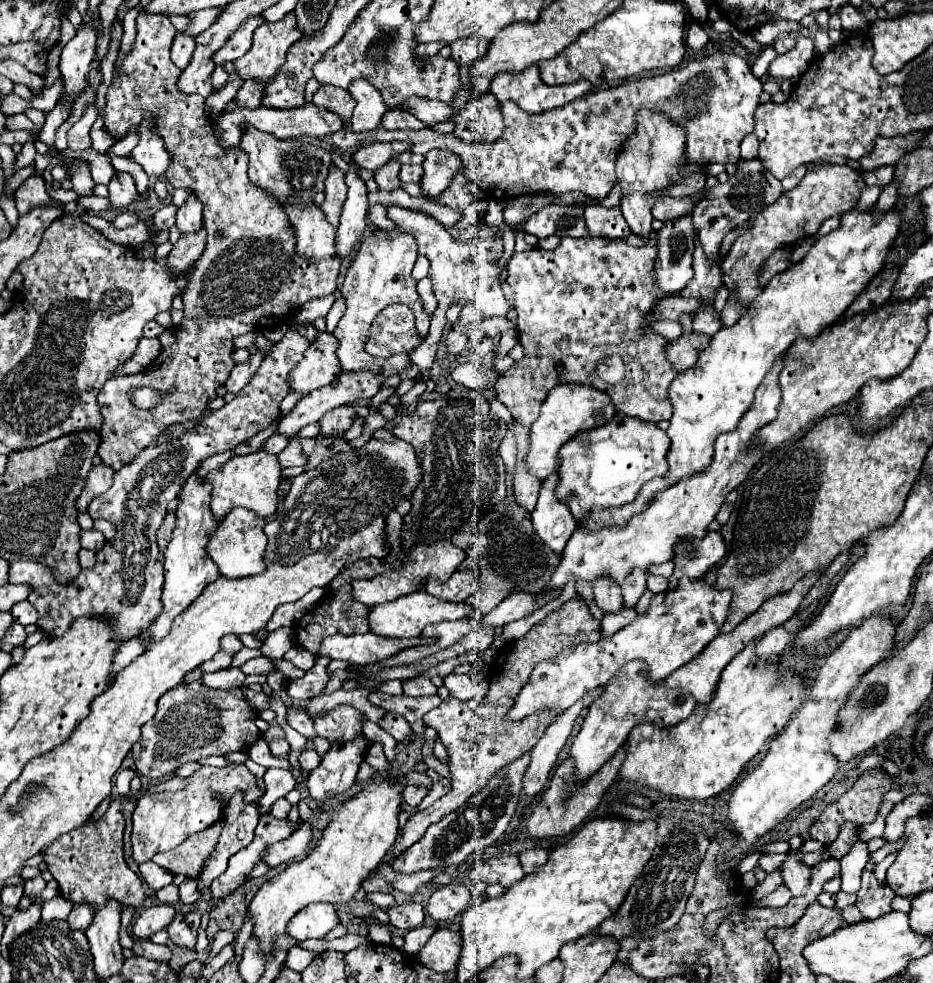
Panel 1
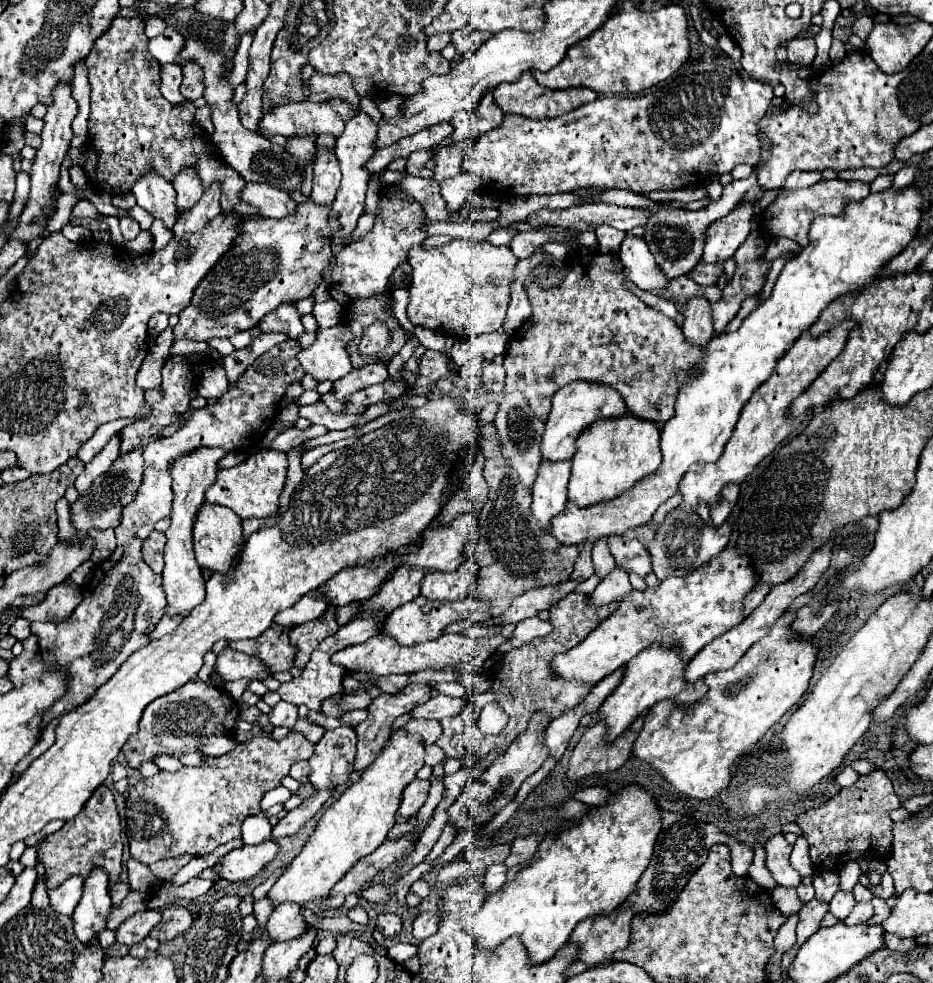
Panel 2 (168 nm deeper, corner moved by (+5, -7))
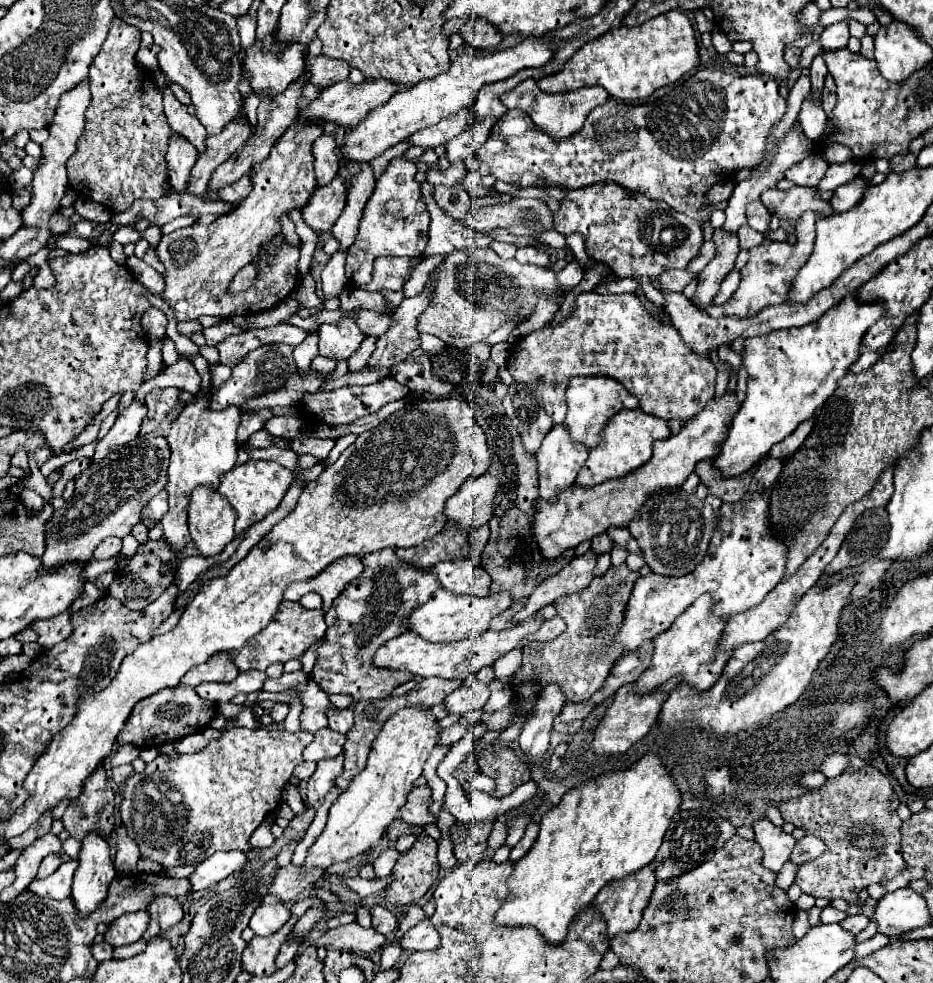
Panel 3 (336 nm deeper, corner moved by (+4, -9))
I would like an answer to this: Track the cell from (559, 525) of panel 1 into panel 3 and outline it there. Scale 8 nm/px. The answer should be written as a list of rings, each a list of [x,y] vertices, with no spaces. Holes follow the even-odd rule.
[[[556,424],[542,442],[538,458],[540,498],[554,500],[560,490],[574,484],[578,470],[588,458],[588,448],[570,438],[564,424]]]

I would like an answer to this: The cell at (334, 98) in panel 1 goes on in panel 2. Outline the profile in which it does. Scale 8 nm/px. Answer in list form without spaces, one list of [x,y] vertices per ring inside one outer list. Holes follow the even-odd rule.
[[[313,74],[309,82],[309,102],[329,102],[329,100],[345,100],[353,110],[359,108],[359,98],[353,94],[353,86],[349,86],[349,78],[329,78],[323,74]]]

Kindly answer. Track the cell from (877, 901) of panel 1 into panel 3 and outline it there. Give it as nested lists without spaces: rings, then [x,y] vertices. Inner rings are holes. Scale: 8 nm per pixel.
[[[856,914],[856,916],[848,916],[848,918],[844,918],[844,920],[840,922],[840,926],[842,926],[846,932],[850,932],[850,934],[858,934],[858,932],[862,932],[862,930],[868,926],[868,922],[870,922],[868,916],[864,916],[864,914]]]

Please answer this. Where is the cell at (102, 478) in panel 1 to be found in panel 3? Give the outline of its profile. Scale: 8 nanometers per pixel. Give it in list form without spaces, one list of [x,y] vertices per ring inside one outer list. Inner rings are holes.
[[[134,398],[134,400],[130,402],[130,406],[126,406],[126,408],[118,414],[116,424],[114,424],[114,428],[108,432],[108,436],[98,444],[96,454],[94,454],[94,460],[98,462],[98,460],[106,458],[106,454],[108,454],[110,450],[120,448],[120,446],[132,442],[132,440],[138,436],[138,432],[140,432],[140,426],[142,426],[142,420],[144,420],[146,412],[148,412],[148,408],[146,408],[144,400],[136,400],[136,398]]]

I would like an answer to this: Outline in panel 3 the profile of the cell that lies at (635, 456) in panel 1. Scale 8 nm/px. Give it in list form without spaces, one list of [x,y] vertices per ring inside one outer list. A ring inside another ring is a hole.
[[[640,408],[618,412],[608,422],[608,426],[604,428],[600,444],[590,450],[590,456],[588,456],[586,464],[578,472],[576,484],[584,486],[584,488],[590,488],[590,486],[602,484],[606,480],[614,480],[614,478],[626,476],[628,472],[636,470],[642,464],[646,464],[652,458],[654,440],[664,440],[666,436],[670,436],[670,426],[668,426],[666,420],[650,416],[650,414],[642,412]]]

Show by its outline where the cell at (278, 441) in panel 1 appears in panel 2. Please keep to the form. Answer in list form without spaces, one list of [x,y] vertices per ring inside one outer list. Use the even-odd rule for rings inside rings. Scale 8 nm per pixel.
[[[313,424],[313,426],[307,428],[307,430],[291,428],[291,430],[287,430],[287,432],[281,432],[281,434],[275,438],[275,442],[269,444],[269,448],[271,448],[271,450],[277,450],[277,452],[289,452],[291,448],[303,444],[305,440],[317,438],[317,436],[321,436],[321,434],[325,434],[325,432],[327,432],[327,428],[317,426],[317,424]]]

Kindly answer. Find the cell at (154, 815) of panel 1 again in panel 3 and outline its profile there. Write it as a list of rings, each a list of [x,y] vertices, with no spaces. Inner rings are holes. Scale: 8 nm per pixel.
[[[230,728],[218,740],[194,754],[178,754],[176,758],[158,754],[144,772],[132,774],[124,786],[124,800],[120,806],[122,824],[126,824],[130,838],[138,844],[140,854],[148,860],[158,862],[164,868],[200,864],[218,850],[240,850],[250,852],[250,836],[258,824],[272,814],[282,802],[282,788],[292,776],[294,768],[304,762],[302,752],[312,740],[306,732],[286,732],[278,728]],[[166,788],[180,792],[182,802],[170,804],[166,800]]]

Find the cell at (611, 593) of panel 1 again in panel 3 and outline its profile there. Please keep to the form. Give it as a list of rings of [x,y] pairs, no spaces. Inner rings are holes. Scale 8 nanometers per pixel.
[[[598,534],[592,538],[592,550],[594,554],[604,554],[604,552],[610,552],[612,550],[612,540],[608,534]]]

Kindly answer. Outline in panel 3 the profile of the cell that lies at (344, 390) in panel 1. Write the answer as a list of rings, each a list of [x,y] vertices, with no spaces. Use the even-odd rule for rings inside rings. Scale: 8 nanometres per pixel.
[[[424,288],[418,296],[404,298],[400,306],[392,312],[392,324],[390,328],[380,336],[376,342],[376,350],[370,356],[370,366],[380,368],[380,366],[394,366],[396,362],[406,360],[416,348],[420,348],[420,338],[418,338],[418,316],[428,308],[428,304],[434,298],[432,288]]]

